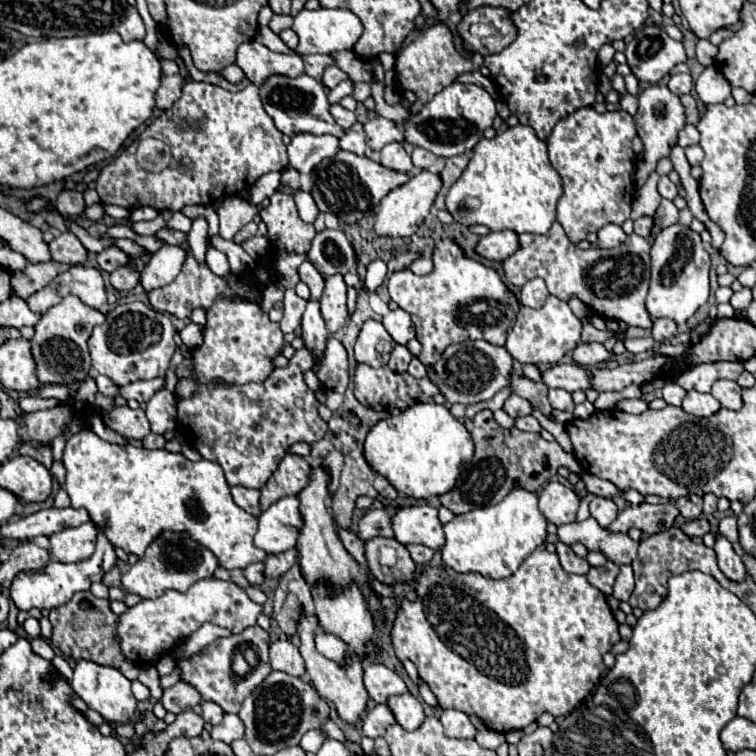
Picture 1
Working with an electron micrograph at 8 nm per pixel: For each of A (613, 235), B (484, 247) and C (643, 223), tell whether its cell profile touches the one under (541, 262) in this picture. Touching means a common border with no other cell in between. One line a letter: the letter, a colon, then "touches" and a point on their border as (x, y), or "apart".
A: touches (614, 247)
B: touches (517, 249)
C: touches (639, 235)

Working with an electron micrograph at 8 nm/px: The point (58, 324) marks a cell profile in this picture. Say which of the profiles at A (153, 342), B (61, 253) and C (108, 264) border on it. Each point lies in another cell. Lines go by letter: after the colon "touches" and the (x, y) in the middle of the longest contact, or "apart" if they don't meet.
A: touches (87, 341)
B: apart
C: apart

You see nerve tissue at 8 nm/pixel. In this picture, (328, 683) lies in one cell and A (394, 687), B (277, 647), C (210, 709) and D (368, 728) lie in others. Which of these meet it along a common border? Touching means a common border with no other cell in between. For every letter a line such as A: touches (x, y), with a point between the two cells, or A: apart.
A: touches (363, 683)
B: touches (303, 660)
C: apart
D: touches (364, 712)

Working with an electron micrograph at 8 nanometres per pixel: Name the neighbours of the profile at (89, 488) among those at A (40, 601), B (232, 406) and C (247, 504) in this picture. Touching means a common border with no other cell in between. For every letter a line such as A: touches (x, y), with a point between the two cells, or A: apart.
A: touches (107, 539)
B: touches (221, 468)
C: touches (240, 506)

